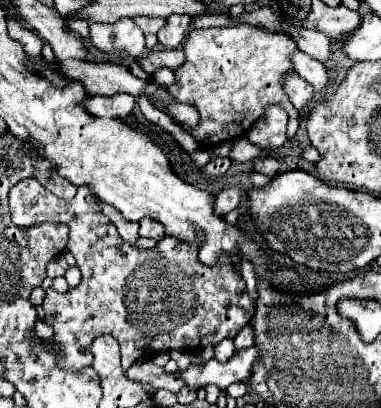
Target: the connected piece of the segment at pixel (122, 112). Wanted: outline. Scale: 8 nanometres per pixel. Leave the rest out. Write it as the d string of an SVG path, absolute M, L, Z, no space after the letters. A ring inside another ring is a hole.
M128 94L120 96L88 96L84 100L88 114L92 116L108 116L108 118L126 118L134 108L134 98Z

